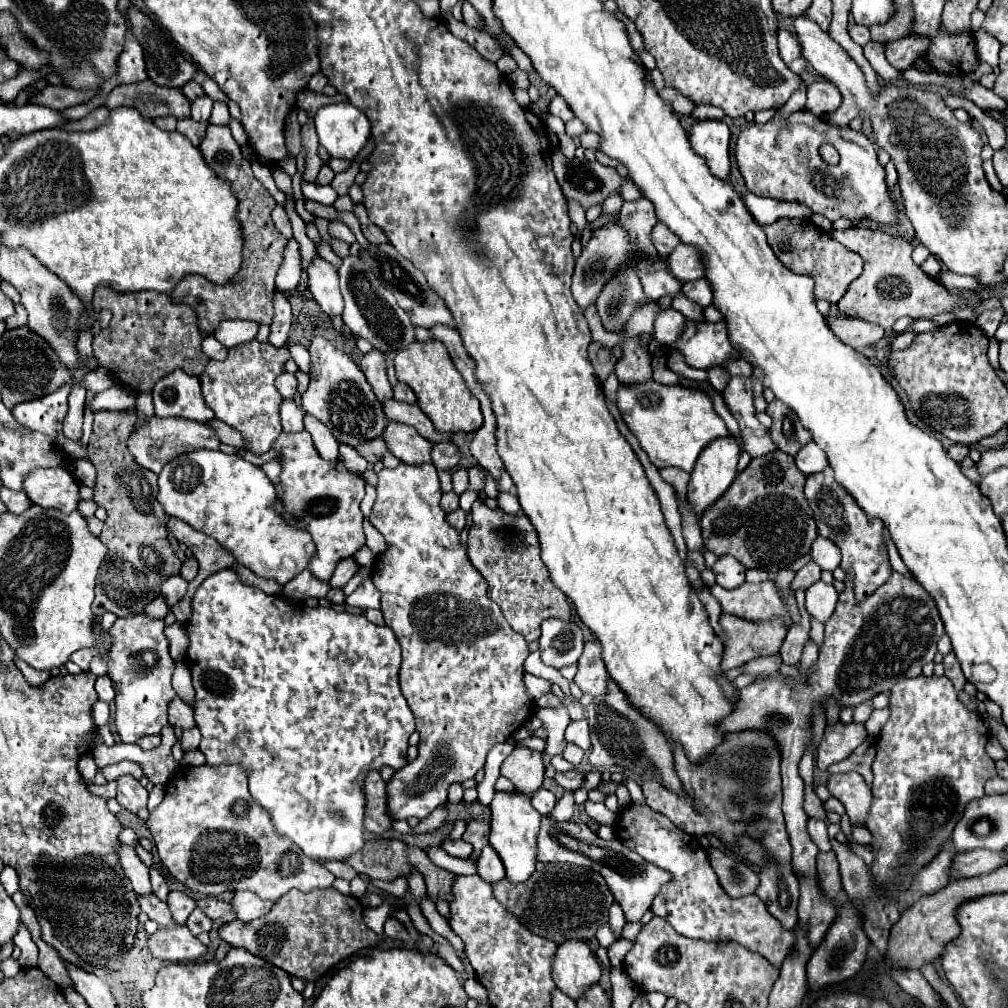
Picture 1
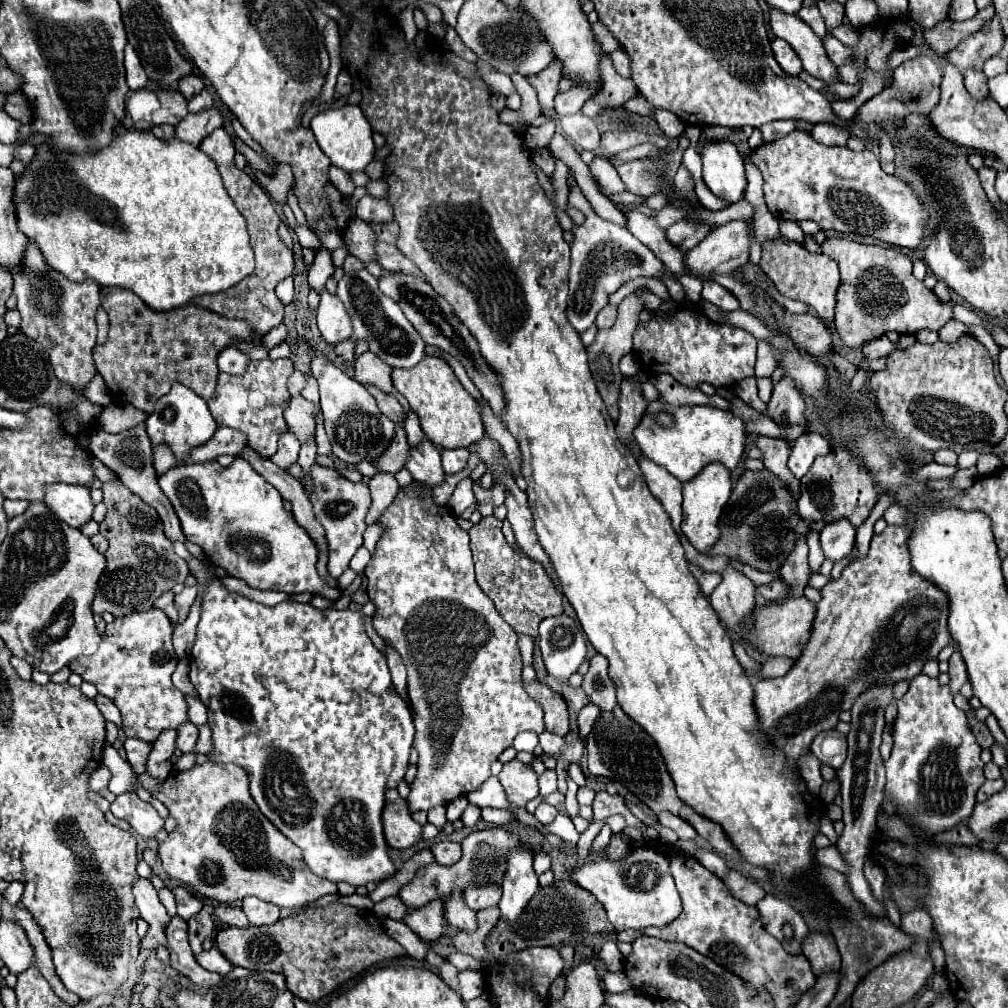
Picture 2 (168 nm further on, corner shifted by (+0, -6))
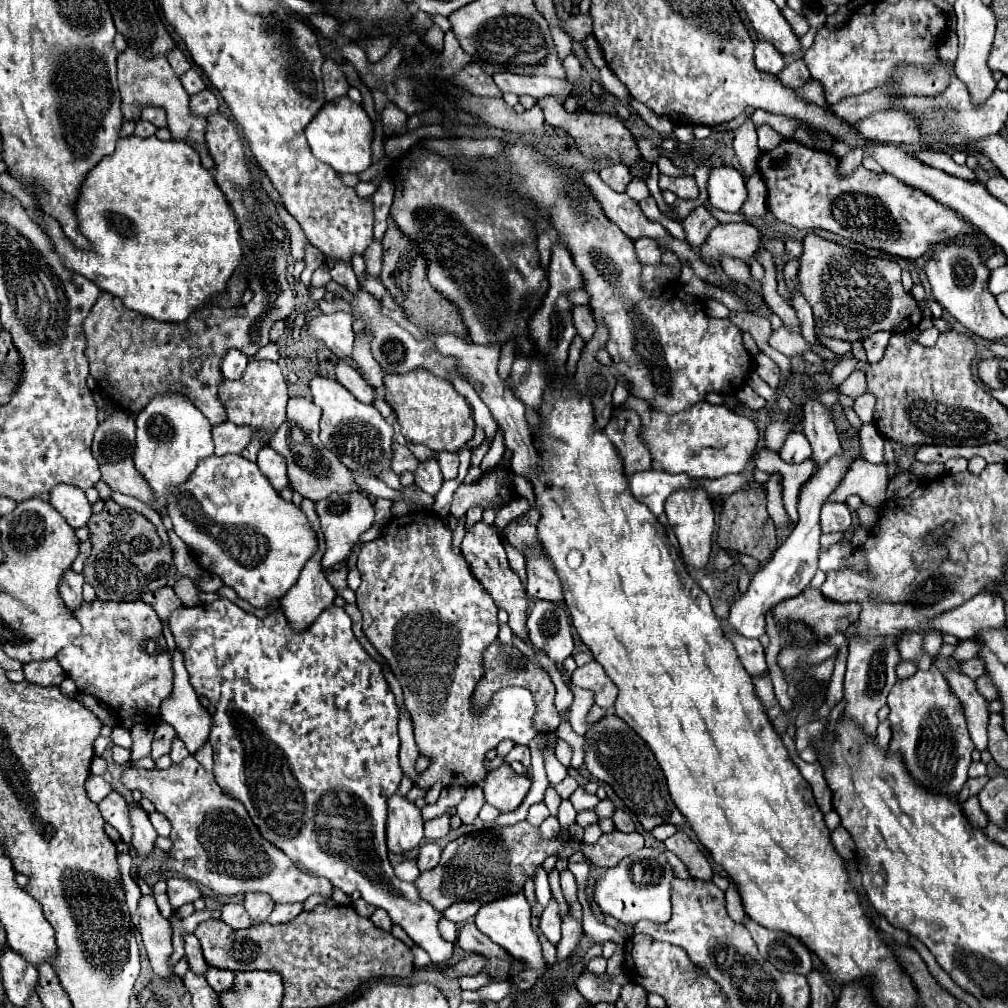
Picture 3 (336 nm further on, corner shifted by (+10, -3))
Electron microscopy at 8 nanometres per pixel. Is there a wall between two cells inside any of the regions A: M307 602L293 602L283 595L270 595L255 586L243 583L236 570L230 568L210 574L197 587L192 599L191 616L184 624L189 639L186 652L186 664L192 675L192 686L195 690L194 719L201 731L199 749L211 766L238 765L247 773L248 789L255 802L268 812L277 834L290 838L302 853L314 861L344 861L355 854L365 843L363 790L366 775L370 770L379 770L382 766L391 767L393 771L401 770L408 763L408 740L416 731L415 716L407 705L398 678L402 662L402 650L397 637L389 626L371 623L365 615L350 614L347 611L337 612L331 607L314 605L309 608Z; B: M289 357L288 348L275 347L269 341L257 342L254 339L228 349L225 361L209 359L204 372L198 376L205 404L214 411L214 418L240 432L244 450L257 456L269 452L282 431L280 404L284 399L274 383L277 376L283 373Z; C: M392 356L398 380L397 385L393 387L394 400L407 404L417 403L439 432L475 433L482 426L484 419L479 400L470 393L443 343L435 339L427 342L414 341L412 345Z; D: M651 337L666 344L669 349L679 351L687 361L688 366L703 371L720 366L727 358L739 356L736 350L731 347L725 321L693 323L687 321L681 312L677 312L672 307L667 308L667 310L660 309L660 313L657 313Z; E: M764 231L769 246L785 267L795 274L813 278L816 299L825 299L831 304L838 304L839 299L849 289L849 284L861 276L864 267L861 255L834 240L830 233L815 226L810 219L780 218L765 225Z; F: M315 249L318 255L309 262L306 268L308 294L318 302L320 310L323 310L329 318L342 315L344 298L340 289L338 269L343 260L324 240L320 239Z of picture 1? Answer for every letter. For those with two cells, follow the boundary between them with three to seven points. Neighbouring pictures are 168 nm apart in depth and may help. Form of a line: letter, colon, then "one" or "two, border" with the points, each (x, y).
A: one
B: one
C: two, border (398, 382), (405, 383), (412, 390), (416, 402)
D: two, border (688, 321), (684, 324), (682, 333), (669, 348)
E: one
F: two, border (317, 255), (326, 259), (337, 270)

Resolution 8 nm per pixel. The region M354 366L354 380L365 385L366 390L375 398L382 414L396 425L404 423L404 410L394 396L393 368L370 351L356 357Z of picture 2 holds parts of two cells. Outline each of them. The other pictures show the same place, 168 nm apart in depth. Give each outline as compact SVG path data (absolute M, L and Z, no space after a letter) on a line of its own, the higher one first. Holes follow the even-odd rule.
M365 352L354 361L354 380L364 385L375 385L385 394L395 392L392 382L393 368L373 352Z
M365 385L367 391L369 391L373 398L375 398L378 408L381 409L382 414L385 415L388 420L392 420L394 424L404 423L405 414L402 405L397 401L397 397L392 394L385 394L385 392L379 390L375 385Z

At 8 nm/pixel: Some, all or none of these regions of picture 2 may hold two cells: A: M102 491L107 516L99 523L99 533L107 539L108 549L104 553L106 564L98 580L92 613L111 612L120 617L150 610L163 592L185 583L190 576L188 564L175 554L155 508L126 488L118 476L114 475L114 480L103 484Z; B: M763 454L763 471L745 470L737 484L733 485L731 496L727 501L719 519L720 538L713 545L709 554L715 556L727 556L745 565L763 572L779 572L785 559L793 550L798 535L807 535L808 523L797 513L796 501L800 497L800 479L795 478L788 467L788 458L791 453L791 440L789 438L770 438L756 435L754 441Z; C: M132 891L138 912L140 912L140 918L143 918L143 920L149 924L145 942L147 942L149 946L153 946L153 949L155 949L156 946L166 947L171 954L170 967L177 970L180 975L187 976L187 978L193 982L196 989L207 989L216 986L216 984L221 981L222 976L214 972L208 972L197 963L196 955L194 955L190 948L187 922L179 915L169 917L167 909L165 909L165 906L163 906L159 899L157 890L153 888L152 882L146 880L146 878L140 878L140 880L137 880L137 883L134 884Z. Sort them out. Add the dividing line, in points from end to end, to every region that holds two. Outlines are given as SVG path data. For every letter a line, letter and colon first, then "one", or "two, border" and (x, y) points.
A: one
B: two, border (765, 469), (769, 469), (786, 485), (795, 501)
C: two, border (171, 917), (164, 928), (166, 946)

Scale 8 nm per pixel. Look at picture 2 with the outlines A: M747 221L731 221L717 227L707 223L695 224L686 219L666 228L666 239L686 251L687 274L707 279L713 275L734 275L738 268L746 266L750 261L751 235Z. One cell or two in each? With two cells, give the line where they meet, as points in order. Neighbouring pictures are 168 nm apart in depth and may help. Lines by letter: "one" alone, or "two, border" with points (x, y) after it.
A: two, border (712, 227), (698, 243), (686, 251)

